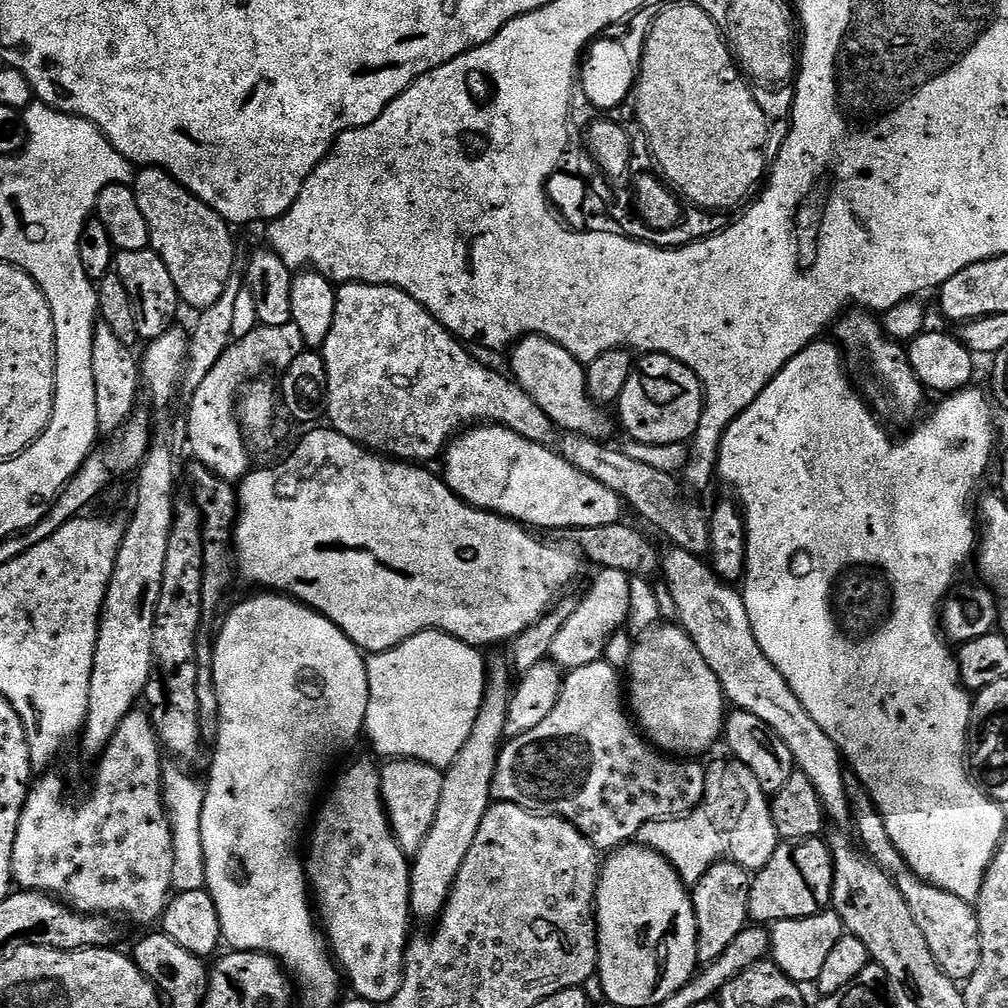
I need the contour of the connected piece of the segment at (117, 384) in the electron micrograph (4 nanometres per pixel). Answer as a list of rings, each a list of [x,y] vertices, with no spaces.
[[[97,323],[94,330],[94,346],[92,347],[92,365],[94,366],[94,402],[98,405],[98,426],[100,432],[119,433],[120,429],[127,424],[130,417],[137,411],[136,399],[142,396],[142,373],[140,370],[140,360],[132,353],[133,349],[106,323]]]

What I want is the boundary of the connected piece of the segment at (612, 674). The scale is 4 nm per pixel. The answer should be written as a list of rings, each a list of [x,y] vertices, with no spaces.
[[[601,659],[586,666],[578,666],[577,669],[569,671],[564,678],[564,685],[558,698],[558,706],[550,710],[550,718],[546,718],[534,730],[526,730],[526,734],[511,737],[501,747],[500,757],[496,763],[496,773],[492,783],[493,801],[505,804],[517,804],[531,812],[543,812],[546,816],[561,816],[564,820],[569,820],[576,829],[595,846],[601,853],[608,854],[613,850],[635,841],[642,826],[655,820],[667,820],[699,809],[704,800],[706,790],[707,767],[696,758],[673,758],[668,754],[661,754],[655,747],[646,743],[645,737],[638,731],[629,709],[626,707],[626,692],[622,687],[622,676],[616,673],[616,668],[612,664],[607,664],[607,659]]]

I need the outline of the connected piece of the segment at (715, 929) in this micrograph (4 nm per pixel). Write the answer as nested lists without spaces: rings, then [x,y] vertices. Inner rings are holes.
[[[731,858],[717,860],[702,874],[700,881],[691,885],[690,895],[698,926],[698,961],[701,965],[714,962],[714,958],[719,958],[726,951],[726,946],[730,946],[730,942],[734,942],[734,938],[738,938],[738,934],[742,934],[742,930],[749,927],[748,907],[751,889],[750,872]]]

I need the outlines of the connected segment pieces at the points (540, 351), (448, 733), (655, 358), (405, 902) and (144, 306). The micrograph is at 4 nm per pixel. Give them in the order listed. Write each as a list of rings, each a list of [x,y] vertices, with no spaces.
[[[524,336],[516,341],[511,349],[512,369],[511,375],[516,383],[546,410],[557,429],[564,428],[565,433],[578,432],[592,440],[601,442],[609,439],[612,432],[612,420],[607,416],[605,409],[592,399],[588,390],[588,373],[585,365],[581,364],[570,350],[558,346],[545,336]]]
[[[430,631],[422,634],[414,634],[414,638],[406,638],[398,646],[394,646],[385,652],[373,652],[367,657],[368,666],[368,709],[366,710],[366,722],[364,732],[372,739],[372,748],[383,758],[393,760],[417,760],[423,764],[429,764],[441,770],[447,770],[458,758],[458,750],[466,746],[466,738],[470,738],[470,730],[474,726],[474,718],[478,718],[478,710],[484,701],[484,685],[486,683],[486,660],[483,660],[481,649],[472,647],[471,644],[462,642],[445,632]]]
[[[644,354],[633,367],[618,401],[620,420],[631,439],[643,444],[683,444],[698,430],[704,409],[704,387],[682,362],[669,356]]]
[[[356,760],[336,780],[332,793],[315,813],[312,841],[306,844],[306,871],[310,896],[318,913],[319,923],[328,941],[331,955],[341,973],[352,983],[359,999],[373,1006],[386,1006],[402,990],[404,981],[404,955],[408,949],[410,933],[410,871],[409,857],[398,846],[388,812],[384,808],[384,795],[380,789],[380,768],[368,760]]]
[[[151,247],[117,251],[114,274],[122,278],[126,294],[130,294],[130,302],[134,302],[134,314],[141,341],[154,341],[177,323],[176,311],[182,308],[180,295],[174,286],[174,278],[170,278],[170,270],[166,270],[166,262],[162,262],[160,255],[153,252]]]

